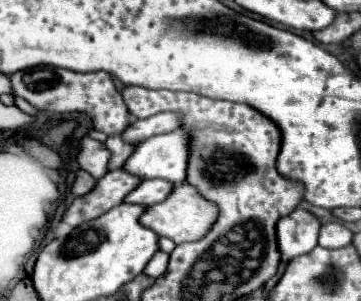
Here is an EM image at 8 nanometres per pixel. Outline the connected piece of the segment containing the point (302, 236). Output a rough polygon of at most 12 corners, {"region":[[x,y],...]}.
{"region":[[301,207],[277,223],[283,263],[317,245],[321,221]]}

